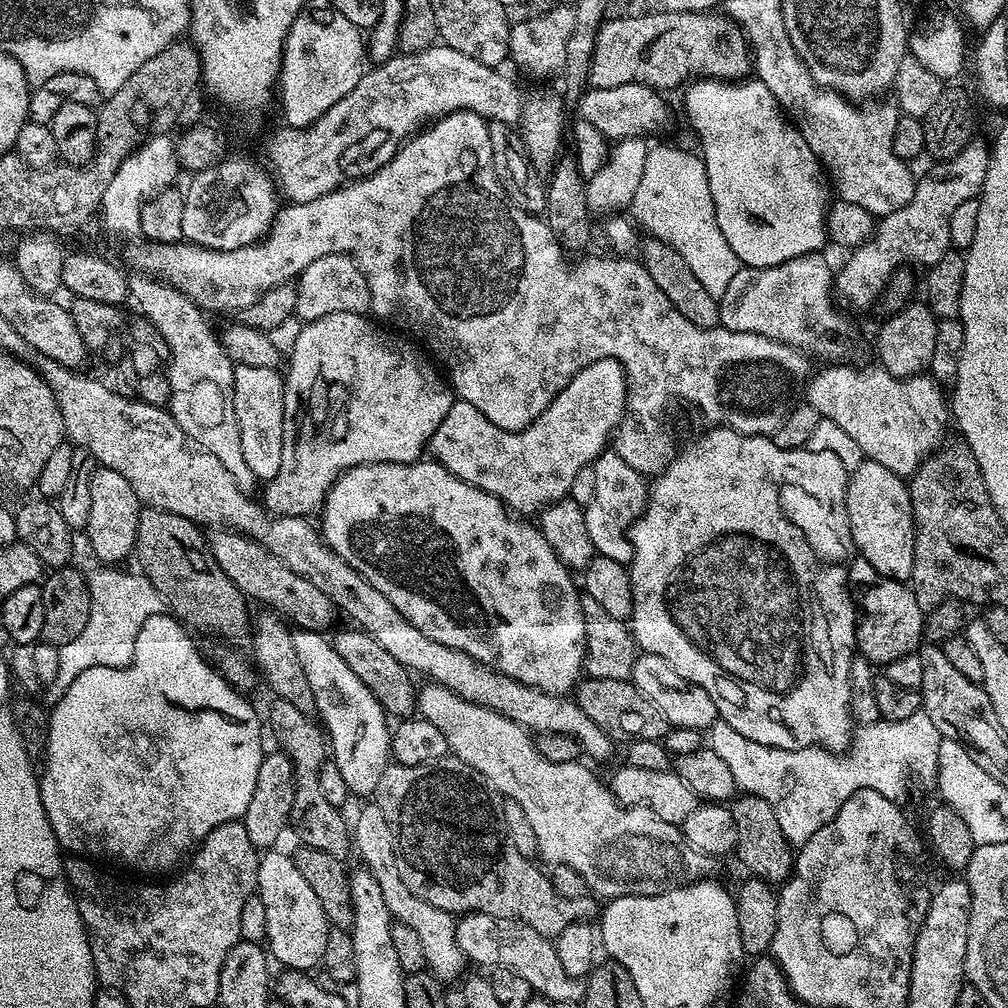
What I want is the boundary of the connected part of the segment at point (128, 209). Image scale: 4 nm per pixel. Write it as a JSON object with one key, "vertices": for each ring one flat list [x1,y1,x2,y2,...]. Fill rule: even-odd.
{"vertices":[[165,134,145,139,136,151,131,152,126,162,114,174,114,182,106,186,106,194,100,203,99,219,104,219,104,228,116,236,132,236,140,232,140,215,144,204,160,192,177,183,176,175,182,172,177,145,173,137]]}

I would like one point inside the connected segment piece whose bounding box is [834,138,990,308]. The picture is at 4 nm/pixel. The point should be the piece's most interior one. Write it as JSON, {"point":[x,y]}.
{"point":[921,232]}

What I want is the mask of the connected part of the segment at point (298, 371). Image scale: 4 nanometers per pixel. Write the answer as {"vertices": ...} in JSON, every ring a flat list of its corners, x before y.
{"vertices":[[358,312,326,314,326,318,307,321,292,344,292,358,284,376,282,466,276,477,263,485,262,504,272,516,308,518,311,512,319,513,334,481,351,468,363,464,415,464,425,455,442,418,450,414,454,393,441,369,423,351,420,353,411,339,391,336,368,318]]}

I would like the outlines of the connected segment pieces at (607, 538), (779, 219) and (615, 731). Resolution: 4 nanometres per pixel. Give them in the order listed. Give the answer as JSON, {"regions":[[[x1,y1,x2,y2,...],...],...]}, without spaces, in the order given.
{"regions":[[[606,450,601,454,594,467,597,498,595,503,584,508,586,530,590,530,590,540,599,555,614,558,614,562,625,566,631,565,634,551,629,532,648,507,649,481,641,472,618,458,615,450]],[[745,78,739,82,731,80,694,80,687,85,686,91,688,93,684,96,684,108,688,111,688,116,692,120,697,134,700,135,701,142,704,143,702,159,710,182,710,194,714,198,718,226,722,230,722,234,726,234,726,242,730,242,730,250,734,250,734,254,740,260,741,265,745,268,769,268,770,266,778,266,782,262,790,262,799,256,810,256,819,253,824,240,826,244,829,239,827,211,830,207,830,199,828,200,830,180,826,175,824,165,820,163,820,160,814,154,814,150,810,150,806,138,802,138,802,134,786,115,784,109,781,108,780,103,774,98,774,94,770,94,768,87,759,78]],[[589,677,581,681,574,696,580,709,606,730,613,741,630,742,633,740,658,740,671,730,671,724,658,706,650,702,629,680,596,679]]]}

